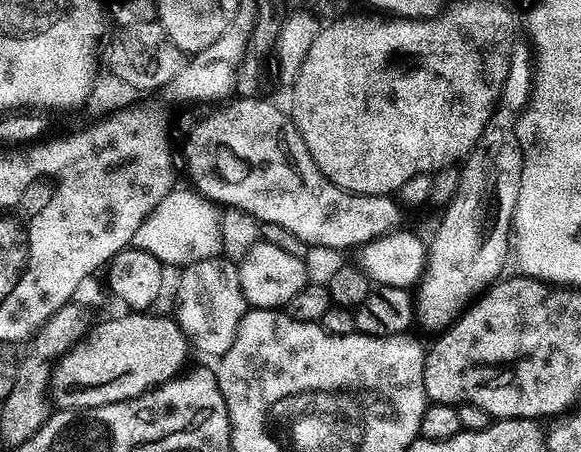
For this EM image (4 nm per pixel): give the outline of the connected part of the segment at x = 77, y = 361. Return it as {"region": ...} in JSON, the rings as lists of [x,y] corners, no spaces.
{"region":[[[123,313],[116,319],[96,322],[91,330],[54,364],[49,384],[49,399],[56,408],[100,407],[132,399],[160,387],[184,370],[189,344],[174,318],[158,319],[155,313]]]}

